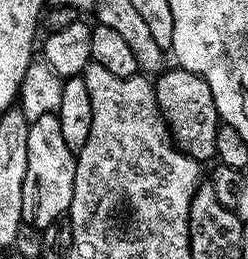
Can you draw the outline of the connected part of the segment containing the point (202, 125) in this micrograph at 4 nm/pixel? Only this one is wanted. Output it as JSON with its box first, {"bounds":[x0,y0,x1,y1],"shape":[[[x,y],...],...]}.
{"bounds":[154,65,221,160],"shape":[[[178,65],[172,68],[172,71],[164,70],[154,80],[155,102],[158,103],[170,134],[180,151],[192,157],[198,157],[200,160],[212,158],[216,154],[215,135],[221,126],[213,93],[200,75],[194,75],[192,71],[187,71]]]}

